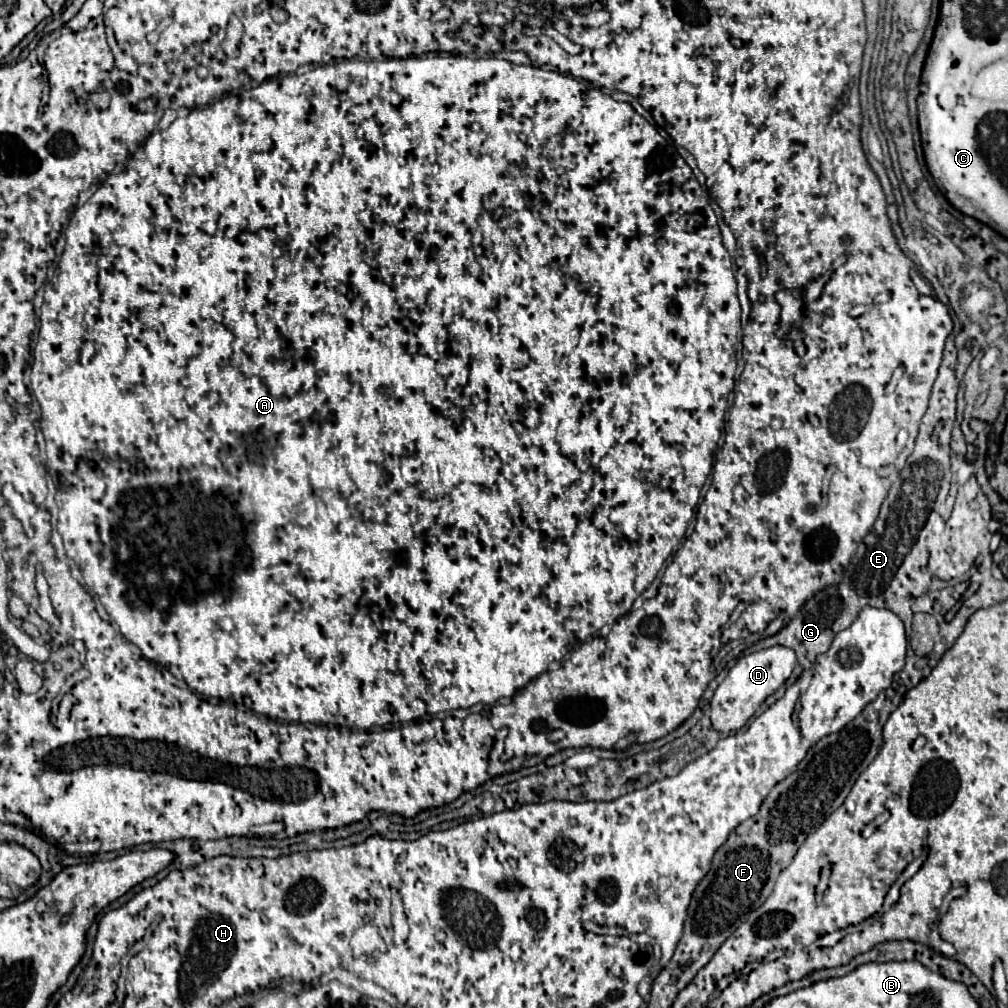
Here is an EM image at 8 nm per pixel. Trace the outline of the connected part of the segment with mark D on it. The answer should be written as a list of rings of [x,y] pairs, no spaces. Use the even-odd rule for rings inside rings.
[[[772,646],[760,652],[752,652],[748,656],[740,656],[726,674],[726,678],[720,682],[720,686],[714,690],[714,696],[710,700],[712,726],[724,734],[740,730],[754,716],[758,706],[790,678],[794,664],[796,654],[784,646]]]

